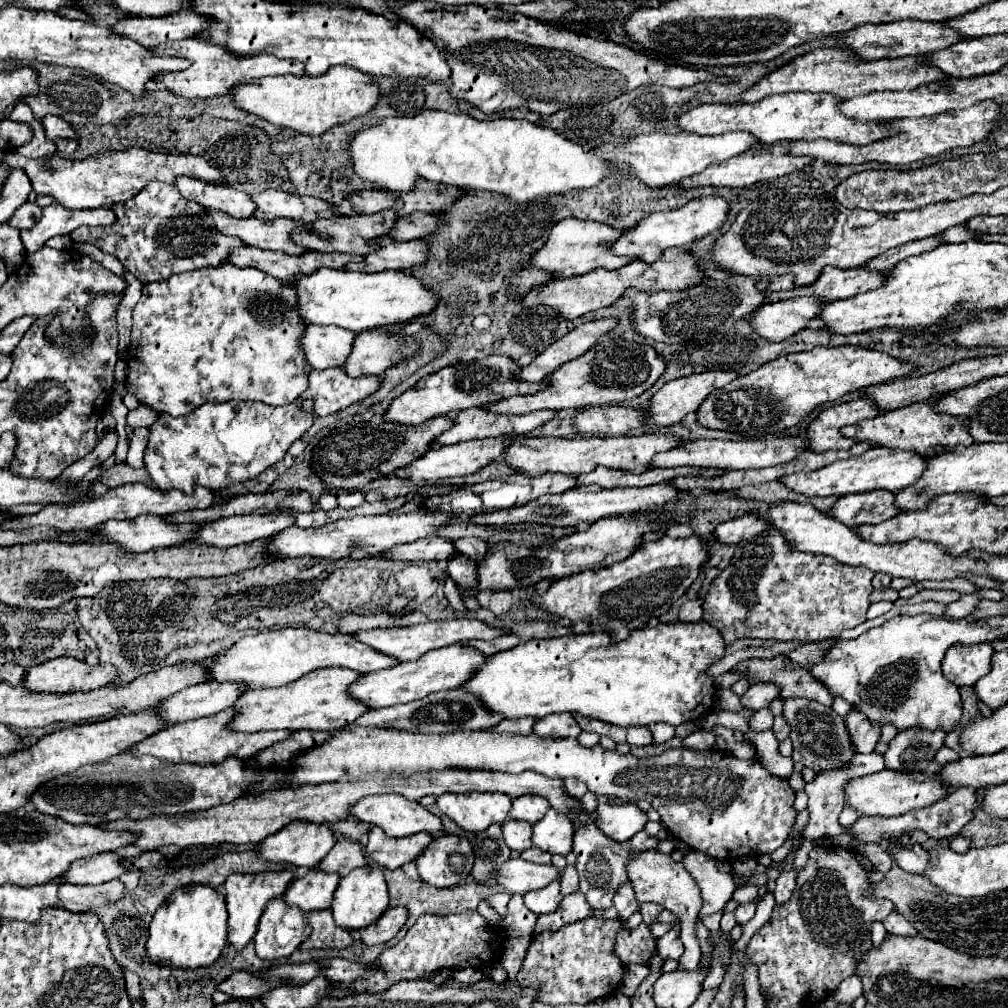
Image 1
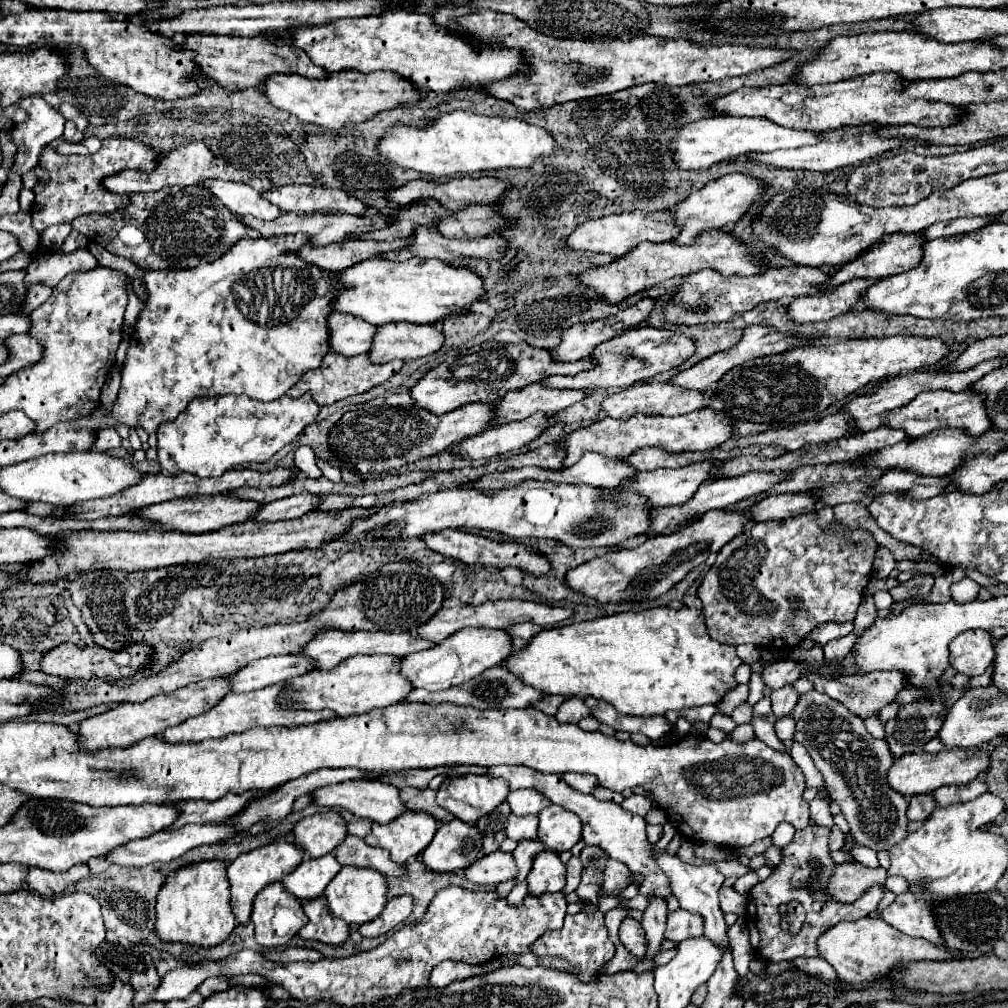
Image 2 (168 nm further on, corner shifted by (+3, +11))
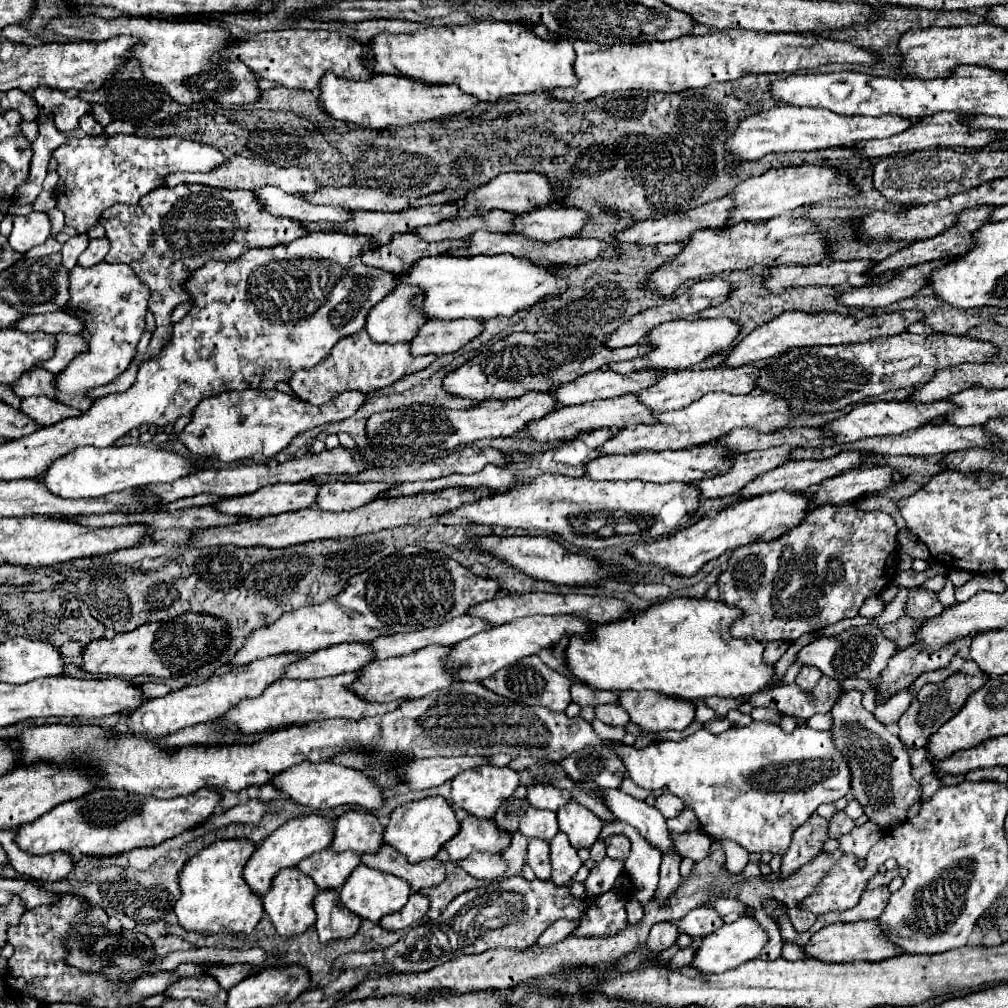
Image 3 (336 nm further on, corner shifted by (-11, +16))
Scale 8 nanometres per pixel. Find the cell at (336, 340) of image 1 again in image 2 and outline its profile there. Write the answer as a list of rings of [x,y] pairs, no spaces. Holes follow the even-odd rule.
[[[331,313],[327,329],[329,329],[329,349],[339,355],[351,357],[351,355],[361,355],[369,351],[371,337],[377,327],[357,317]]]

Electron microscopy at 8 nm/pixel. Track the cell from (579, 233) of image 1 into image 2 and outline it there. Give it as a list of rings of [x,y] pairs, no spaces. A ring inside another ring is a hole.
[[[655,211],[655,213],[617,213],[607,215],[599,219],[589,219],[581,223],[565,241],[565,247],[571,251],[589,251],[589,253],[607,253],[611,257],[619,257],[627,253],[629,249],[637,247],[643,241],[651,243],[665,243],[671,241],[673,235],[677,235],[679,229],[673,225],[673,213],[671,211]]]

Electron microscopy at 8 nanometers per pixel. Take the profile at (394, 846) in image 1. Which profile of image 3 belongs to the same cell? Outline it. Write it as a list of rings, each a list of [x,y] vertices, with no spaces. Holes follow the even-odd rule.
[[[433,796],[417,802],[403,804],[391,812],[391,820],[385,828],[385,842],[397,848],[411,864],[423,862],[427,858],[435,858],[435,854],[459,832],[459,822],[455,818],[453,808],[445,798]]]

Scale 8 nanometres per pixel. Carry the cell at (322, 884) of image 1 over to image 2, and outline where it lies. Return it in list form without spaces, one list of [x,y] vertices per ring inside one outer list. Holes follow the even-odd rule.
[[[329,853],[325,857],[317,857],[317,861],[301,861],[299,867],[293,873],[285,875],[281,883],[291,895],[307,901],[313,897],[321,897],[339,869],[339,861],[333,857],[333,853]]]

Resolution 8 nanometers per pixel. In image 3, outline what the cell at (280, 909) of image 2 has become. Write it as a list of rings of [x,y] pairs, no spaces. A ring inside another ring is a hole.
[[[299,868],[281,870],[273,878],[271,890],[263,896],[263,906],[265,906],[265,912],[271,918],[277,934],[281,934],[281,936],[303,934],[307,928],[311,928],[315,924],[315,910],[313,910],[315,894],[317,894],[315,882],[307,874],[303,874]]]

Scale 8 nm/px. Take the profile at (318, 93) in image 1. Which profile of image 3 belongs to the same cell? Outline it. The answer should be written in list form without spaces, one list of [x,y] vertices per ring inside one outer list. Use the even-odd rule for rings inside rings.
[[[327,72],[327,76],[323,76],[321,80],[321,92],[319,92],[319,104],[327,114],[331,114],[337,120],[353,122],[373,130],[385,130],[391,126],[409,126],[415,122],[455,116],[471,110],[477,102],[479,100],[475,96],[467,96],[455,84],[425,84],[405,76],[387,76],[387,74],[377,74],[371,80],[353,82],[347,78],[337,78],[335,74]]]

